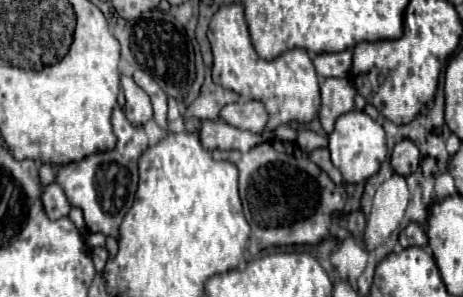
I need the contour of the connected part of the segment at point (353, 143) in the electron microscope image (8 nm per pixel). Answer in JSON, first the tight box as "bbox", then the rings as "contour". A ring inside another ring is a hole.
{"bbox":[328,110,388,182],"contour":[[[352,110],[352,112],[342,114],[336,120],[334,132],[330,134],[328,140],[330,140],[328,148],[332,154],[332,164],[342,172],[344,182],[364,182],[366,178],[374,176],[380,170],[380,164],[388,156],[384,128],[360,110]]]}

